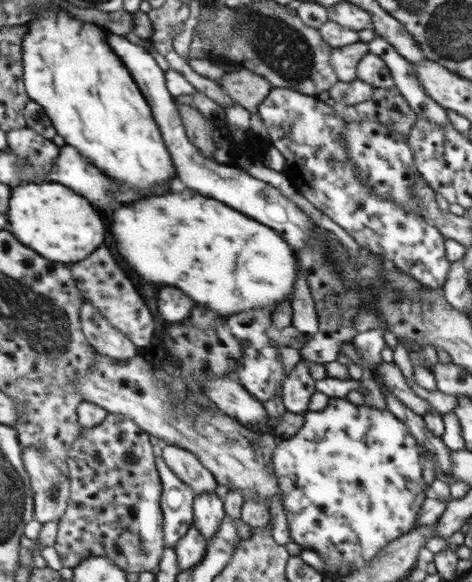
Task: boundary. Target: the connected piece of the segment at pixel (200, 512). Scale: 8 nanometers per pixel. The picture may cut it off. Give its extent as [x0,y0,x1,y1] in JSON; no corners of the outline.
[195,491,226,539]

